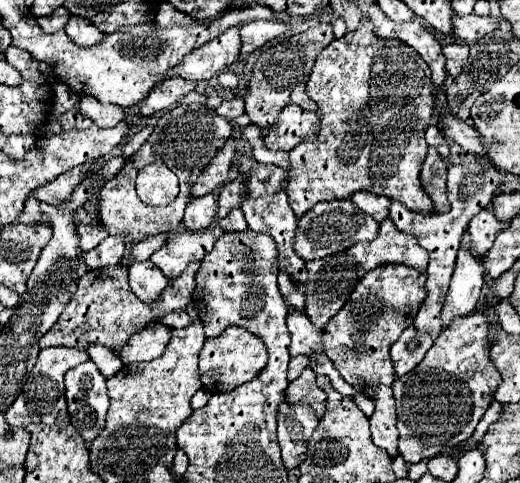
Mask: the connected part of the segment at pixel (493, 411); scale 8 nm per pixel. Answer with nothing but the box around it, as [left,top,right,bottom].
[480,401,502,425]

